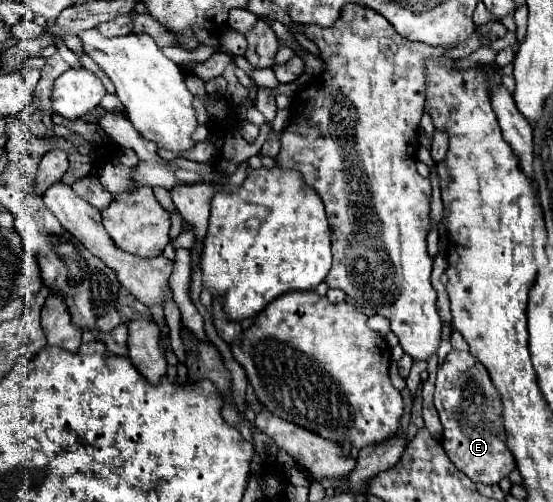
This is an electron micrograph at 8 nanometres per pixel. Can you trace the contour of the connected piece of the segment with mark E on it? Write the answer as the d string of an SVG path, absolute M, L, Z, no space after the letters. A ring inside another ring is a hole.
M452 349L438 367L434 407L440 415L444 433L442 447L450 461L472 481L498 483L516 467L506 447L506 431L502 425L502 401L492 385L484 365L468 351Z

